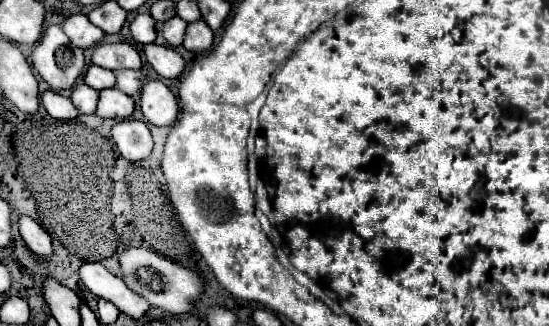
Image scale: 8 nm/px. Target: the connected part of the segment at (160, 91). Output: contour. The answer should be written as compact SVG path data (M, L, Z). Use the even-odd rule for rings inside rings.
M148 80L142 88L142 112L150 124L170 126L178 114L176 96L164 82Z

